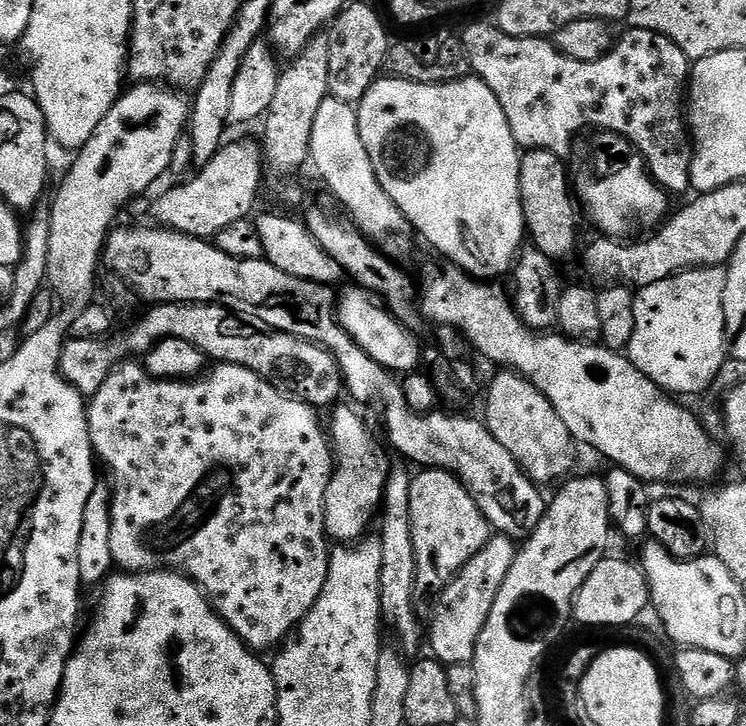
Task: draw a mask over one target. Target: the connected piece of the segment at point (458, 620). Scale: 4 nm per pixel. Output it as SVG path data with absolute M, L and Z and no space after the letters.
M489 535L486 546L482 546L482 550L478 550L478 554L474 554L474 558L470 558L470 562L466 562L459 574L435 597L432 629L427 629L426 644L432 647L431 655L441 664L471 664L482 626L486 626L486 618L490 618L494 598L498 598L498 590L502 590L502 582L506 582L506 574L510 574L510 566L514 566L517 551L517 541L512 537Z

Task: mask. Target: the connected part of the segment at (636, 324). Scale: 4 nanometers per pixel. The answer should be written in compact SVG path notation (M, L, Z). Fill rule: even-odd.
M723 267L718 268L691 268L688 272L680 272L676 276L671 276L665 280L659 280L639 289L635 293L636 301L634 302L634 322L632 323L632 337L626 349L626 355L632 361L632 365L646 378L654 381L659 388L664 389L669 394L680 396L696 396L699 392L704 392L713 387L719 368L726 359L726 341L724 338L724 291L726 290L727 271Z

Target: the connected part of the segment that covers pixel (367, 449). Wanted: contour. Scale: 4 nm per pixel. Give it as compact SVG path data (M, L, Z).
M331 409L330 443L334 453L334 467L330 486L326 486L324 499L324 530L336 542L356 542L365 535L368 527L373 527L378 509L384 503L384 487L388 481L390 465L382 449L376 445L374 437L368 433L364 420L355 412L357 409Z

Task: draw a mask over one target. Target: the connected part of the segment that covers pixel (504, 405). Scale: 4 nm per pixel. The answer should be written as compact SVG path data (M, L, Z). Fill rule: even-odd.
M515 370L497 372L500 373L488 388L488 405L482 413L490 434L494 434L494 438L514 454L521 472L538 486L563 481L573 471L574 438L570 430L566 430L566 422L558 418L558 410L554 410L551 402L525 376Z

